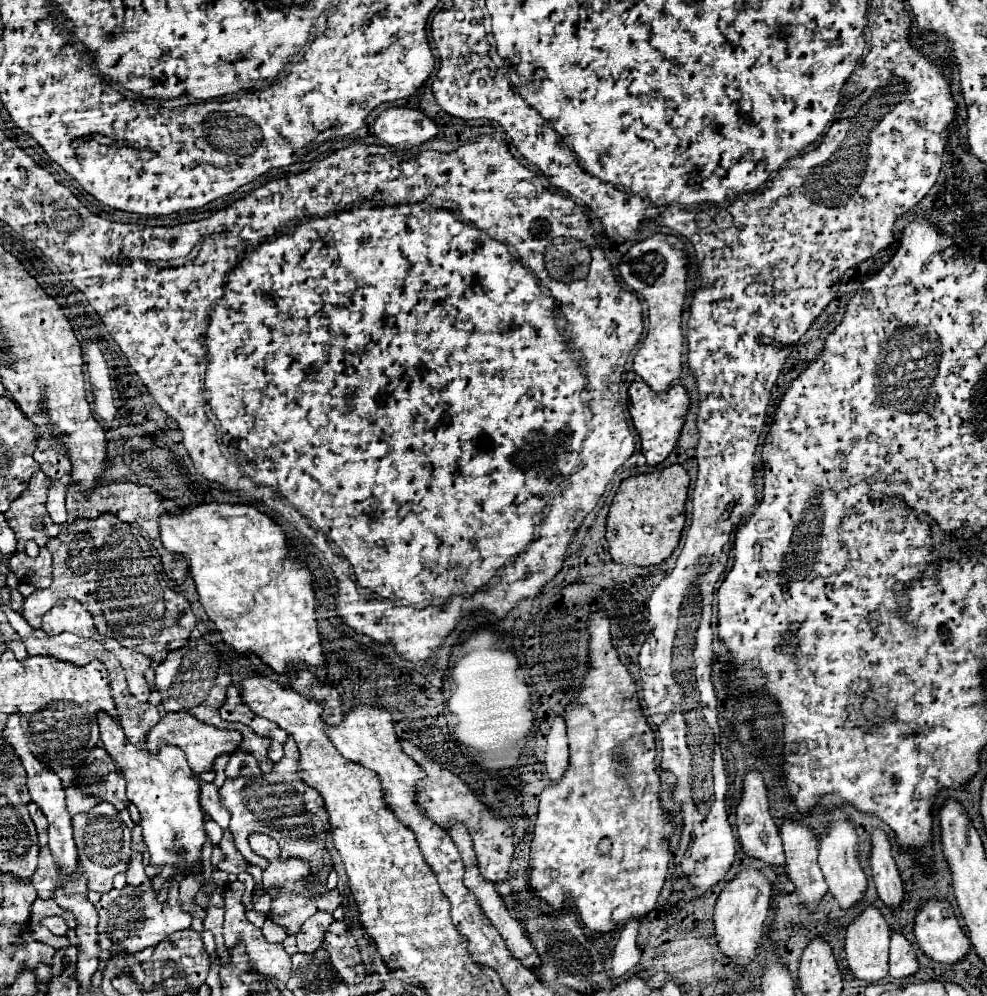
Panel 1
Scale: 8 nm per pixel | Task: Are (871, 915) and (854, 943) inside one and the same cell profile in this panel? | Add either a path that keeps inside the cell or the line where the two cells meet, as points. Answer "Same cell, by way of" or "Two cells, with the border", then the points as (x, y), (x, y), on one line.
Same cell, by way of (862, 930)

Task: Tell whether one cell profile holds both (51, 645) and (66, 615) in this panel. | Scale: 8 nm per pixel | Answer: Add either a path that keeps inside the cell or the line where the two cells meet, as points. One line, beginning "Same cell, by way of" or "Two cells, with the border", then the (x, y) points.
Two cells, with the border (42, 629), (49, 636), (56, 636), (67, 631), (80, 637), (101, 642)

